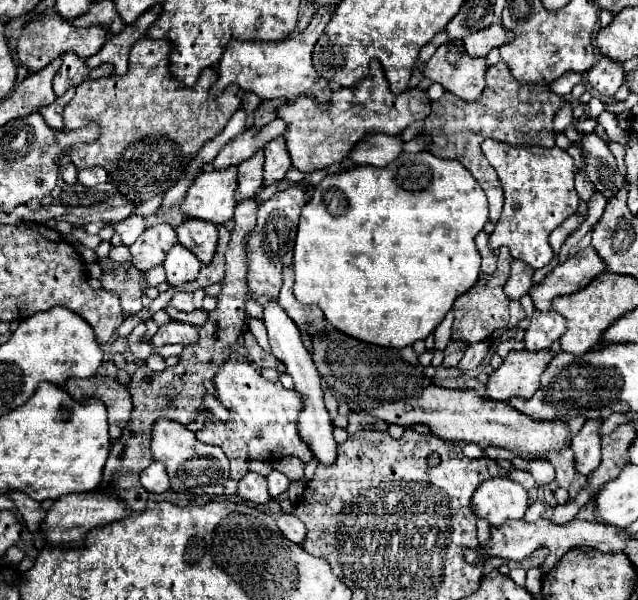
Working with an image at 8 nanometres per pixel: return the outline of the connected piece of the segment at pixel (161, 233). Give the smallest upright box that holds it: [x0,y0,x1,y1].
[132,224,176,270]

